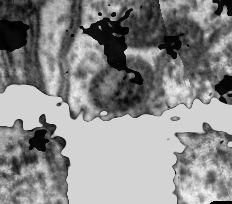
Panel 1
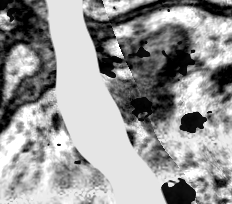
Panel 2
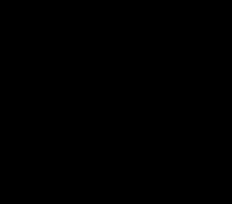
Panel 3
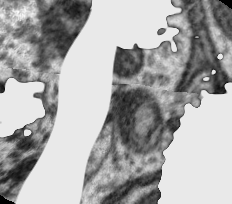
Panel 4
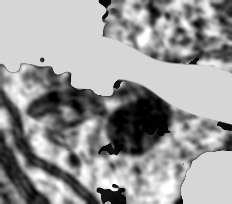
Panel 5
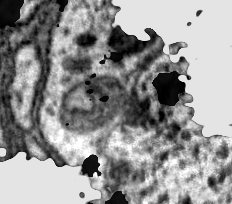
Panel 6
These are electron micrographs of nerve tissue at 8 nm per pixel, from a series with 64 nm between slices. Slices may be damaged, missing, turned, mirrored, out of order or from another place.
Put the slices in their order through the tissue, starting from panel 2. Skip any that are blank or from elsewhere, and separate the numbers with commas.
2, 6, 5, 4, 1

